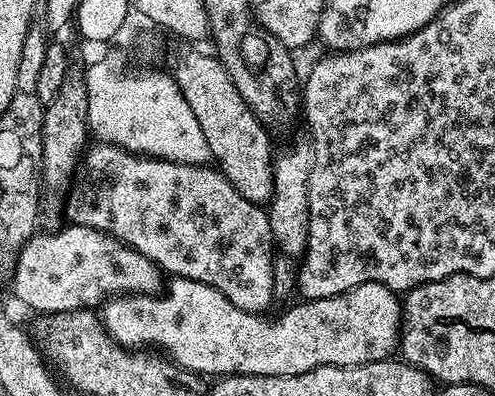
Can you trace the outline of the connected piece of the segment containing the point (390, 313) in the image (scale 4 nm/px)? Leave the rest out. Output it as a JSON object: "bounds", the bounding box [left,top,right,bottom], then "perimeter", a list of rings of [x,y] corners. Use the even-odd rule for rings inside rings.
{"bounds":[99,277,402,379],"perimeter":[[[173,277],[168,282],[167,288],[160,295],[151,293],[134,293],[132,295],[114,295],[100,306],[99,316],[105,330],[109,332],[109,336],[114,342],[125,346],[127,349],[134,351],[144,350],[146,347],[152,347],[154,350],[161,351],[167,354],[168,360],[179,368],[185,369],[188,373],[200,373],[208,375],[210,373],[213,379],[220,379],[226,375],[240,375],[246,373],[252,377],[286,377],[287,375],[303,375],[307,371],[311,371],[315,367],[323,367],[324,365],[362,365],[363,363],[371,363],[372,361],[383,361],[390,356],[389,353],[398,348],[401,339],[401,307],[402,302],[399,300],[398,294],[389,289],[383,283],[363,283],[359,287],[351,287],[347,291],[343,291],[339,295],[331,295],[327,299],[315,299],[314,301],[302,300],[301,305],[290,304],[289,310],[286,313],[281,313],[278,317],[273,317],[268,321],[267,316],[261,313],[248,313],[245,310],[240,310],[231,303],[230,299],[224,297],[215,287],[204,285],[198,281],[192,281],[186,277]]]}

